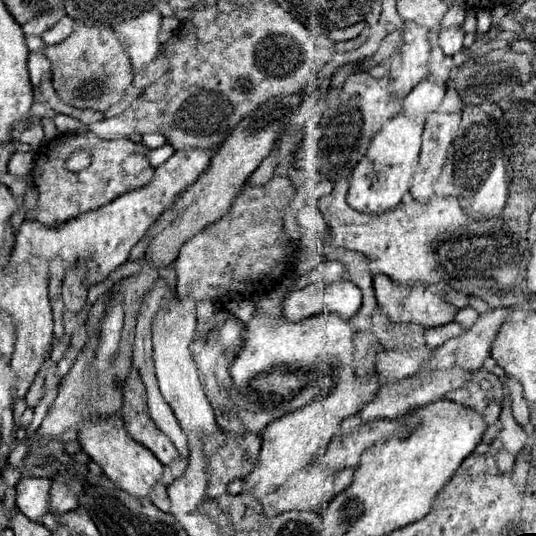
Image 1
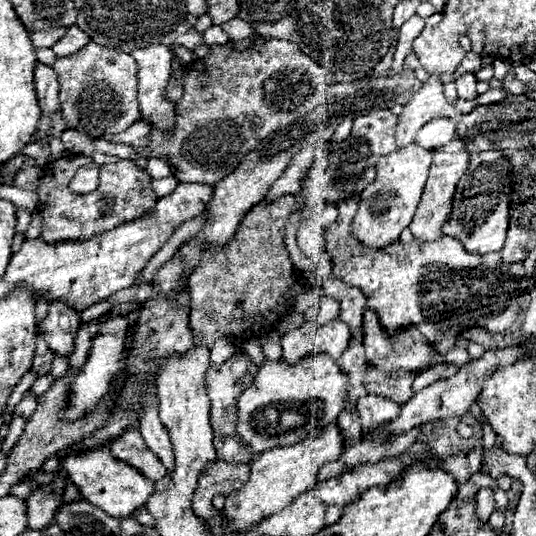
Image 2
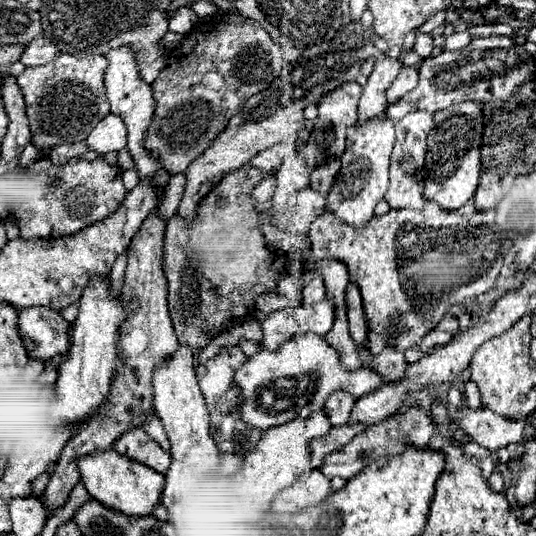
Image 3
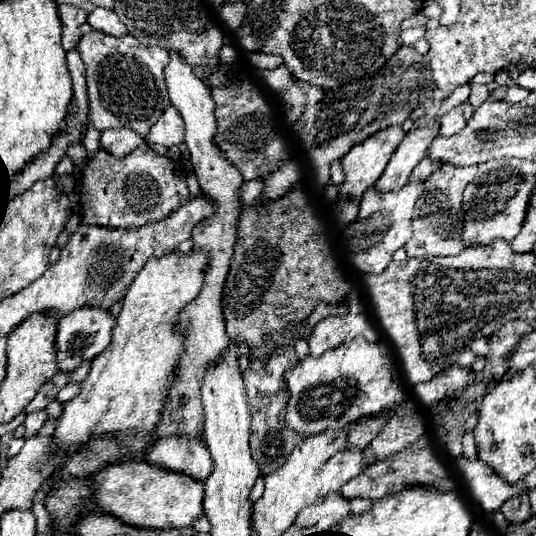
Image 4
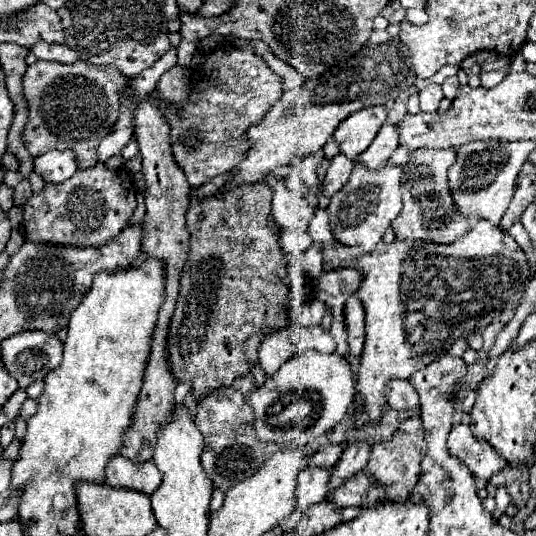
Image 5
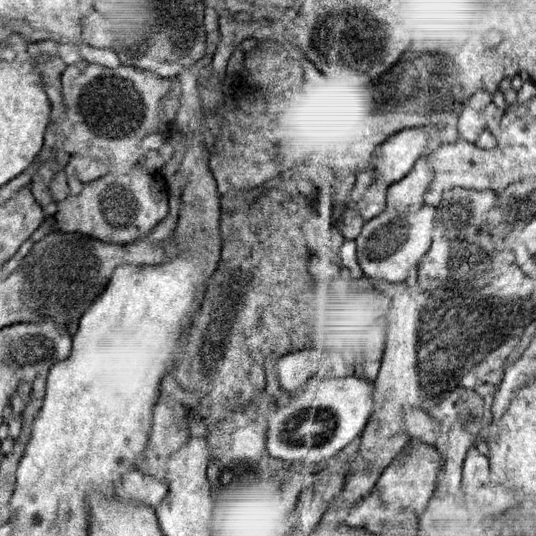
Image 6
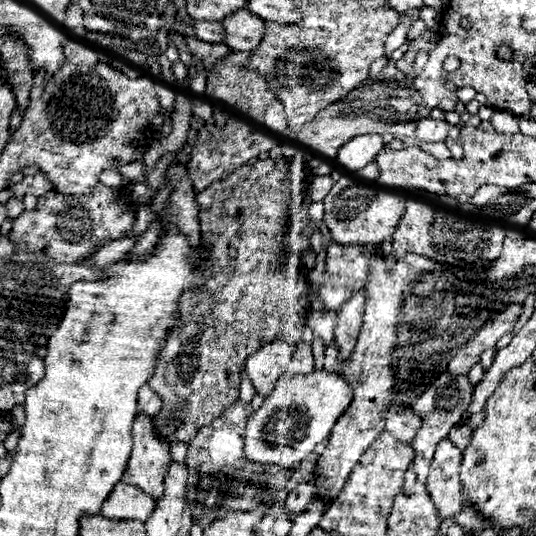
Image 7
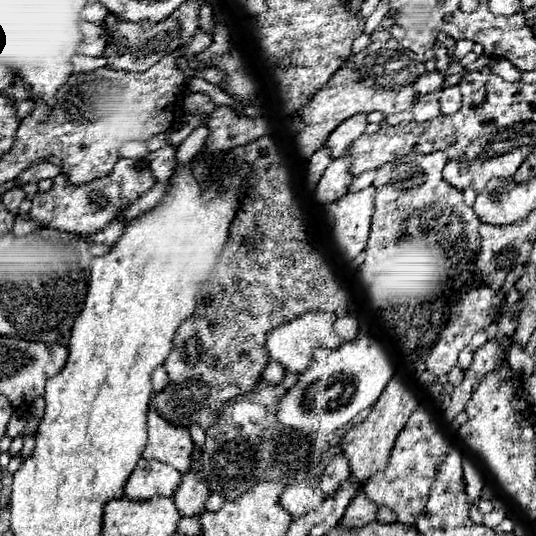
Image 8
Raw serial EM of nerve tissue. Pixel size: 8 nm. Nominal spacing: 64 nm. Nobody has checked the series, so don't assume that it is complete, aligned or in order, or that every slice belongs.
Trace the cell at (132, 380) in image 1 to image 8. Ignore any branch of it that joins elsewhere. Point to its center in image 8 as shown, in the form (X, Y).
(150, 478)

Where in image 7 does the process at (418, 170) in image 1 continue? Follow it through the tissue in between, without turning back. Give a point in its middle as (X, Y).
(447, 225)

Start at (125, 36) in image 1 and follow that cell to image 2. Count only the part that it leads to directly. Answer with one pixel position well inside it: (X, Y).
(154, 62)

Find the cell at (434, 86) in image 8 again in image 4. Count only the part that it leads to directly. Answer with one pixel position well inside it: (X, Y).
(453, 122)

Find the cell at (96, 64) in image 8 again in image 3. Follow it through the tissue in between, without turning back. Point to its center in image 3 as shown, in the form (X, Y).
(39, 51)

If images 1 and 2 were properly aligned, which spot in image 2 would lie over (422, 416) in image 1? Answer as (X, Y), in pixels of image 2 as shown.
(402, 464)

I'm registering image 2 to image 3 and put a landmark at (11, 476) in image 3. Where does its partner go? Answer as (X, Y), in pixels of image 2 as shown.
(1, 478)

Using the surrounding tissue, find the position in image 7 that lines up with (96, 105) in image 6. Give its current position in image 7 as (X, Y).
(65, 108)

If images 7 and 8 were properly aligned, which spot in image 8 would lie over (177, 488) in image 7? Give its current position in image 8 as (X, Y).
(198, 455)

